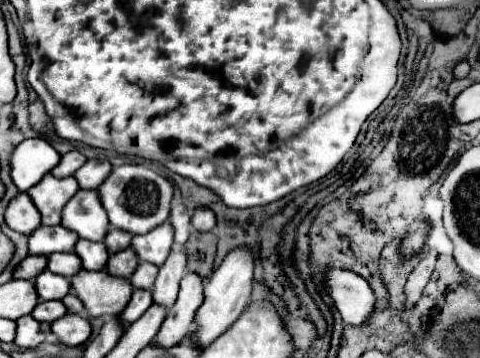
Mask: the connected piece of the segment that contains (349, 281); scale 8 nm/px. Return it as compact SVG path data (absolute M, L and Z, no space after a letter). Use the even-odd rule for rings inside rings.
M326 267L322 281L346 325L360 325L370 317L374 309L374 293L368 281L352 271L336 267Z

